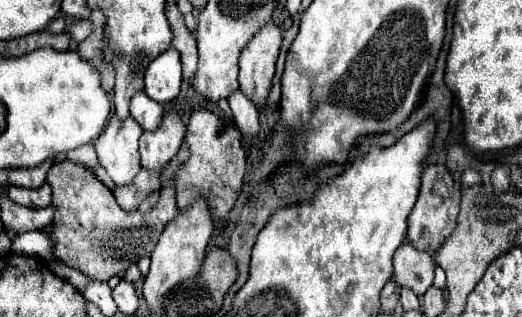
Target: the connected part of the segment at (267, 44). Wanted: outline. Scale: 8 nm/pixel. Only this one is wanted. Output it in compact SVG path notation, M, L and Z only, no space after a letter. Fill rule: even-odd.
M272 20L256 32L240 54L240 88L262 108L272 86L282 46L282 28Z

